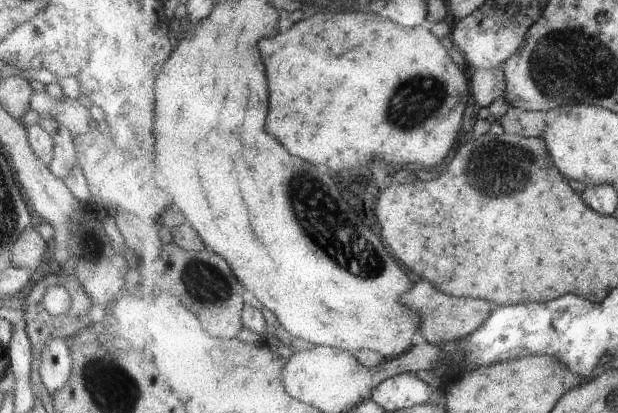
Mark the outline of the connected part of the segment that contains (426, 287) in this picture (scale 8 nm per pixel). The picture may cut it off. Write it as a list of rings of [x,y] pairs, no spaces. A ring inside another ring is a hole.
[[[417,280],[411,290],[401,294],[401,298],[409,308],[413,308],[421,314],[420,331],[426,342],[435,344],[447,352],[455,350],[459,341],[479,329],[479,326],[482,326],[491,317],[495,311],[495,306],[497,306],[497,304],[487,302],[487,300],[447,296],[447,294],[435,290],[435,286],[429,284],[427,280]]]

